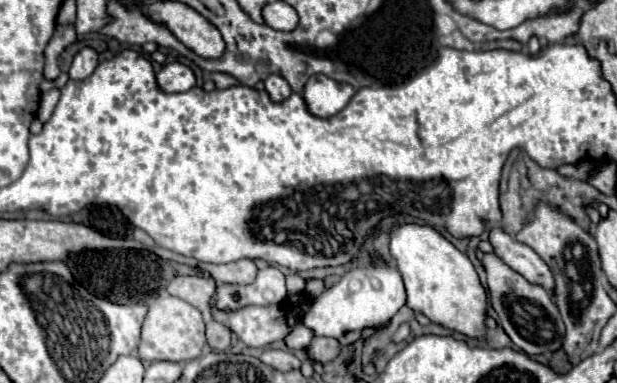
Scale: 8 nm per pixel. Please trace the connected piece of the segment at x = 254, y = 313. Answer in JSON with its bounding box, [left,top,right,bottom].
[209,292,311,348]

